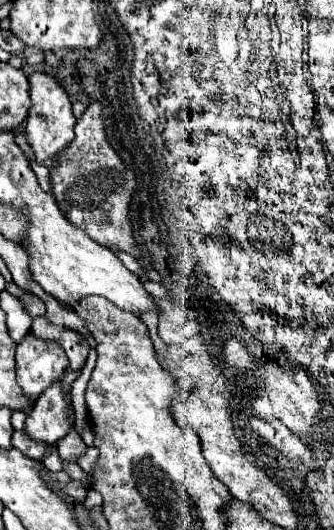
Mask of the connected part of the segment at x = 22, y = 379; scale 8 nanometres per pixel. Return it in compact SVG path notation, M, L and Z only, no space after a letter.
M28 332L16 344L16 382L26 396L40 396L68 366L68 356L58 342L42 340Z

